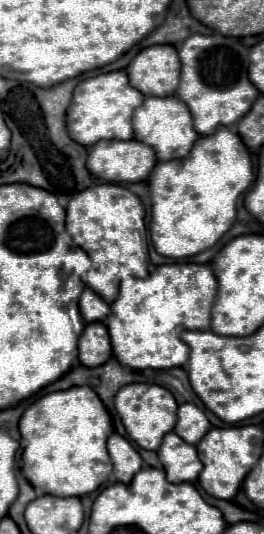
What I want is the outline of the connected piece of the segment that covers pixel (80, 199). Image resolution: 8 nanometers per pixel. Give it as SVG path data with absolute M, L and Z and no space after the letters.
M100 183L84 189L68 201L65 229L70 237L70 247L86 253L86 263L80 271L84 289L94 289L106 303L112 303L118 295L118 285L122 277L146 277L149 275L150 259L146 243L144 207L140 199L122 185Z

